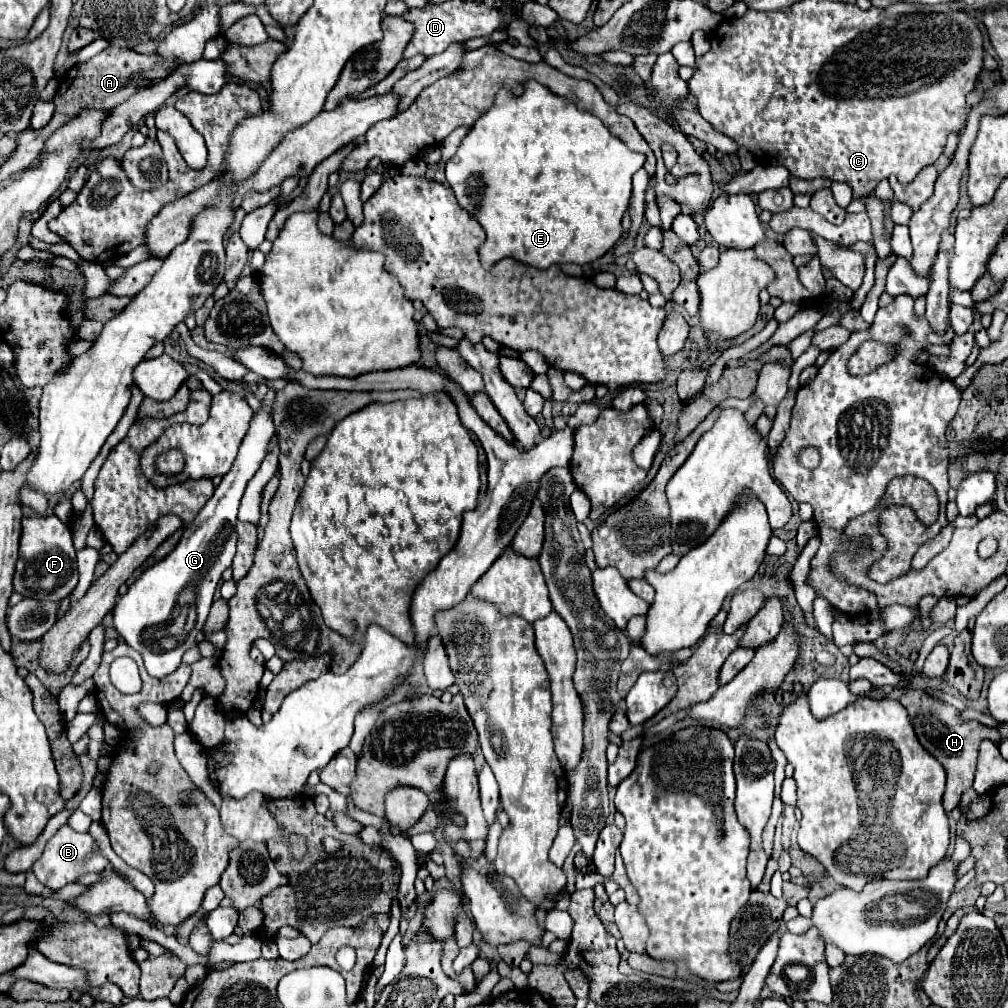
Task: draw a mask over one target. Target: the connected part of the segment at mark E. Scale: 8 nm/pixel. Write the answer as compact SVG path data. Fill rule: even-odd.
M527 80L523 82L523 92L519 96L515 96L511 92L509 86L503 86L493 104L475 120L475 124L471 126L471 130L467 132L467 136L463 138L461 146L457 148L455 156L447 162L445 166L445 174L447 174L447 182L455 192L455 198L459 200L459 206L469 212L485 230L487 240L485 244L479 248L479 258L483 262L485 268L489 268L491 264L495 264L497 260L505 258L505 256L513 256L519 262L527 262L533 268L545 270L551 264L565 264L565 262L573 262L573 264L589 264L593 260L597 260L599 256L603 256L619 238L621 238L621 218L627 212L629 206L629 198L631 198L631 176L643 166L643 154L637 154L633 150L629 150L621 140L617 140L617 136L611 134L611 130L591 112L579 110L575 108L577 104L573 104L571 100L553 94L549 88L545 88L543 84L535 82L535 80Z

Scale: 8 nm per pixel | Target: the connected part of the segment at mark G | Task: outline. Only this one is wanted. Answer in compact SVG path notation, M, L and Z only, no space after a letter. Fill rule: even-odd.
M259 408L253 414L251 426L241 442L239 454L233 462L233 468L223 476L221 484L215 488L215 494L211 496L211 500L207 500L207 504L201 508L201 512L195 516L195 520L189 524L189 528L185 528L175 550L171 554L167 554L161 562L147 568L129 586L127 594L121 596L113 608L113 622L115 622L117 632L125 638L125 642L131 648L135 648L143 656L147 672L155 678L163 678L163 676L175 672L175 668L179 668L179 664L181 664L183 652L187 652L189 648L193 648L197 644L195 636L203 630L209 608L213 604L213 594L215 594L217 582L219 582L223 570L227 566L231 566L233 556L235 556L237 508L239 508L241 496L243 496L249 480L259 470L273 436L275 436L273 412L265 412L263 408ZM187 586L191 586L191 590L195 592L195 606L197 606L197 622L195 622L193 630L187 634L185 642L181 646L173 648L171 652L153 652L153 636L141 636L141 634L147 628L165 624L171 618L171 612L177 606L177 600Z

